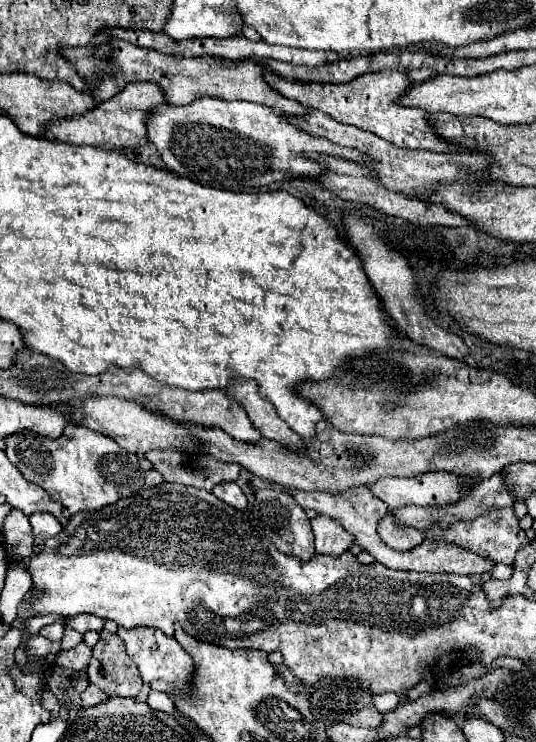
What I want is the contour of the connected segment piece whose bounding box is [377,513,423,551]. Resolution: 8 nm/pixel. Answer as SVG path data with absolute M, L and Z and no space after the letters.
M389 513L379 521L377 533L389 547L397 551L409 551L423 541L423 531L407 525L397 525L397 519L393 519Z

